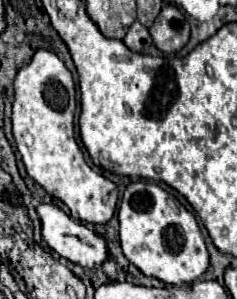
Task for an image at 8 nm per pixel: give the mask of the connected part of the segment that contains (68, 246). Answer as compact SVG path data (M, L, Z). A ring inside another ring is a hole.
M39 205L37 207L37 213L41 217L41 233L43 233L43 241L61 257L69 259L71 263L75 265L81 265L85 269L97 269L101 267L105 261L111 259L111 253L109 253L109 247L107 247L107 241L97 235L95 231L87 229L81 221L69 217L67 213L63 213L59 207L55 205Z

